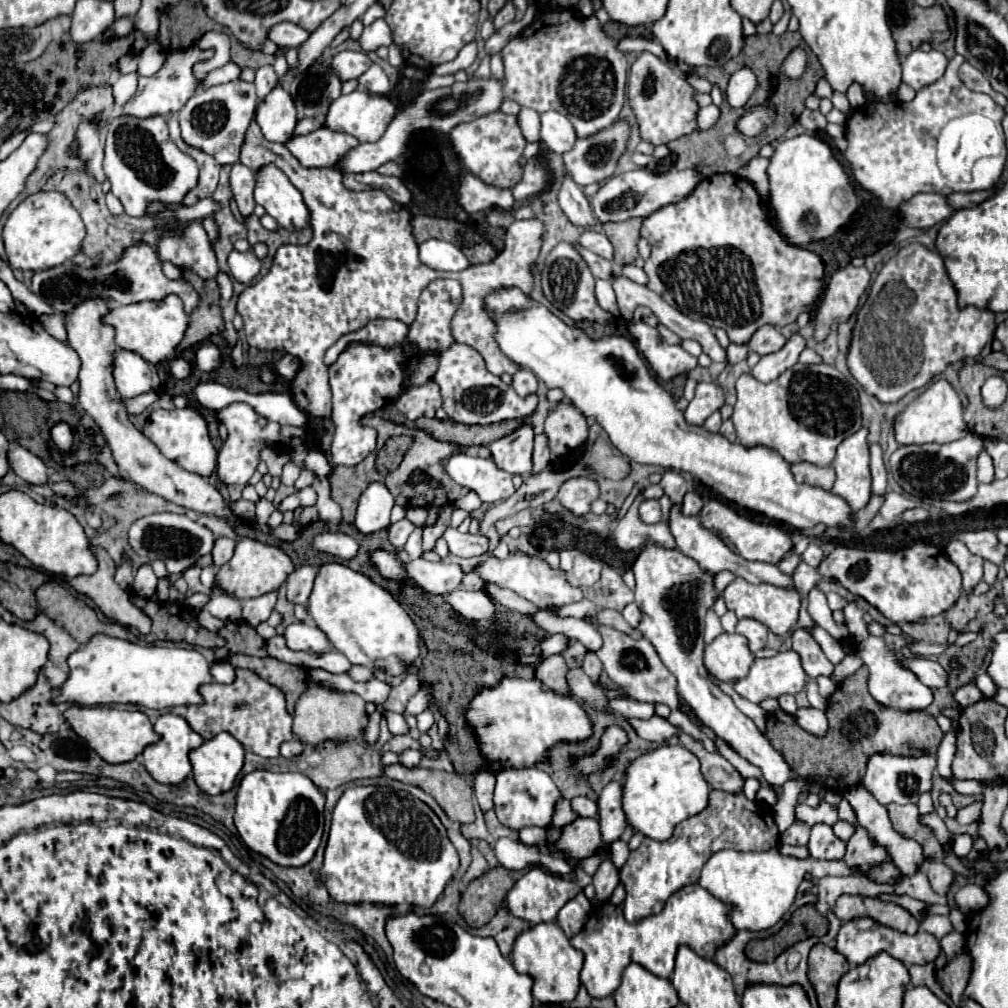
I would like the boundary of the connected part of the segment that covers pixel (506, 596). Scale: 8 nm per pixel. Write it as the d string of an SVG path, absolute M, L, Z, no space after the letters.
M484 583L484 591L486 591L496 603L500 603L500 605L504 605L504 607L510 607L510 609L514 609L514 611L518 611L518 613L534 613L534 611L536 611L536 607L530 605L526 599L518 597L514 591L504 589L504 587L496 585L496 583Z

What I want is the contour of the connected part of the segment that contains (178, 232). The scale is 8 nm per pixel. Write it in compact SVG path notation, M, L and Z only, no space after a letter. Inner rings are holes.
M166 219L164 233L158 233L160 261L172 261L182 269L196 271L202 279L214 279L218 263L210 239L198 221Z

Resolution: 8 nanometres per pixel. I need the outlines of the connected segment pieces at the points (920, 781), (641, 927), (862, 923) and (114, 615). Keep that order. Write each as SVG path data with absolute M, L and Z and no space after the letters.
M876 753L868 759L868 771L862 783L880 805L888 805L888 803L908 805L908 803L918 803L918 797L922 793L932 791L934 775L936 775L936 755L902 757L902 755Z
M698 883L682 887L666 901L658 915L650 915L638 923L628 923L622 915L622 909L610 901L600 905L596 911L600 913L592 913L582 931L570 939L572 947L584 953L580 981L596 999L610 997L620 987L622 971L630 963L646 965L650 973L668 979L674 971L676 951L682 945L690 947L704 959L712 959L714 953L736 935L736 929L730 921L734 905L716 899Z
M860 917L860 919L852 919L848 923L842 923L842 927L836 935L836 947L834 949L840 955L844 955L850 965L862 965L866 959L870 959L882 951L890 953L894 959L902 961L906 967L926 965L926 963L934 961L940 953L938 939L934 935L930 935L922 929L916 935L906 935L906 933L900 933L900 931L890 929L886 925L878 925L874 919L868 919L868 917Z
M98 547L98 571L92 575L78 575L68 579L78 593L90 597L100 611L124 627L134 627L142 635L150 633L150 619L130 603L130 595L114 581L116 567L106 549Z

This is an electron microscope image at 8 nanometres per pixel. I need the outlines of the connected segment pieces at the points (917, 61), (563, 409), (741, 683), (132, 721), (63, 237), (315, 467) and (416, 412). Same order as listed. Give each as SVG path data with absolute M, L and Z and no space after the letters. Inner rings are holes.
M916 49L902 59L902 83L910 85L914 91L920 91L922 87L932 85L944 75L946 63L946 57L936 49Z
M560 401L554 409L550 409L544 433L548 435L552 455L560 457L586 441L588 423L586 417L572 403Z
M794 651L778 653L772 659L754 659L750 673L744 679L734 681L734 691L760 705L764 699L778 699L784 693L796 695L806 683L800 657Z
M74 704L64 713L70 727L106 761L106 763L126 763L136 759L144 747L156 743L160 737L154 733L150 719L140 711L128 711L114 705L84 706Z
M40 191L26 197L8 217L4 225L4 245L12 269L44 271L62 265L80 251L86 235L80 213L72 207L68 197L60 191Z
M310 449L310 451L308 451L308 455L306 455L306 459L304 459L304 469L316 473L318 477L326 477L326 475L330 475L330 471L332 471L330 465L328 465L328 461L326 461L326 457L324 457L318 449Z
M428 381L426 385L418 385L418 387L408 387L402 393L402 397L398 397L394 401L394 405L410 421L414 421L418 417L434 417L436 409L442 405L440 389L434 381Z

